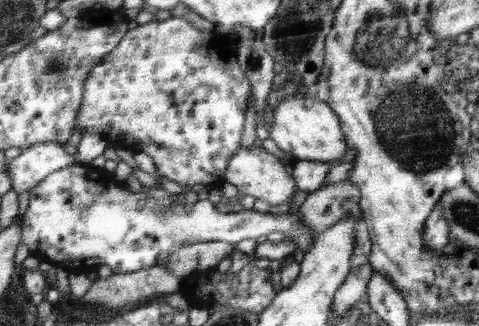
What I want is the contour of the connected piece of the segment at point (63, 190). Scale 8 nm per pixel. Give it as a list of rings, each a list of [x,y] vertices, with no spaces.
[[[69,165],[65,169],[55,171],[28,192],[29,208],[22,215],[22,242],[30,249],[31,254],[49,261],[53,266],[61,266],[67,274],[88,275],[91,271],[97,272],[102,265],[109,267],[113,274],[137,272],[157,265],[161,253],[171,254],[190,243],[221,240],[237,244],[243,239],[257,239],[273,231],[281,231],[296,243],[296,249],[305,252],[318,236],[317,232],[304,228],[293,211],[279,217],[254,210],[221,213],[207,199],[200,199],[199,203],[195,203],[195,207],[175,205],[167,211],[161,211],[161,207],[145,190],[133,193],[124,182],[120,183],[114,179],[113,174],[91,165]]]

